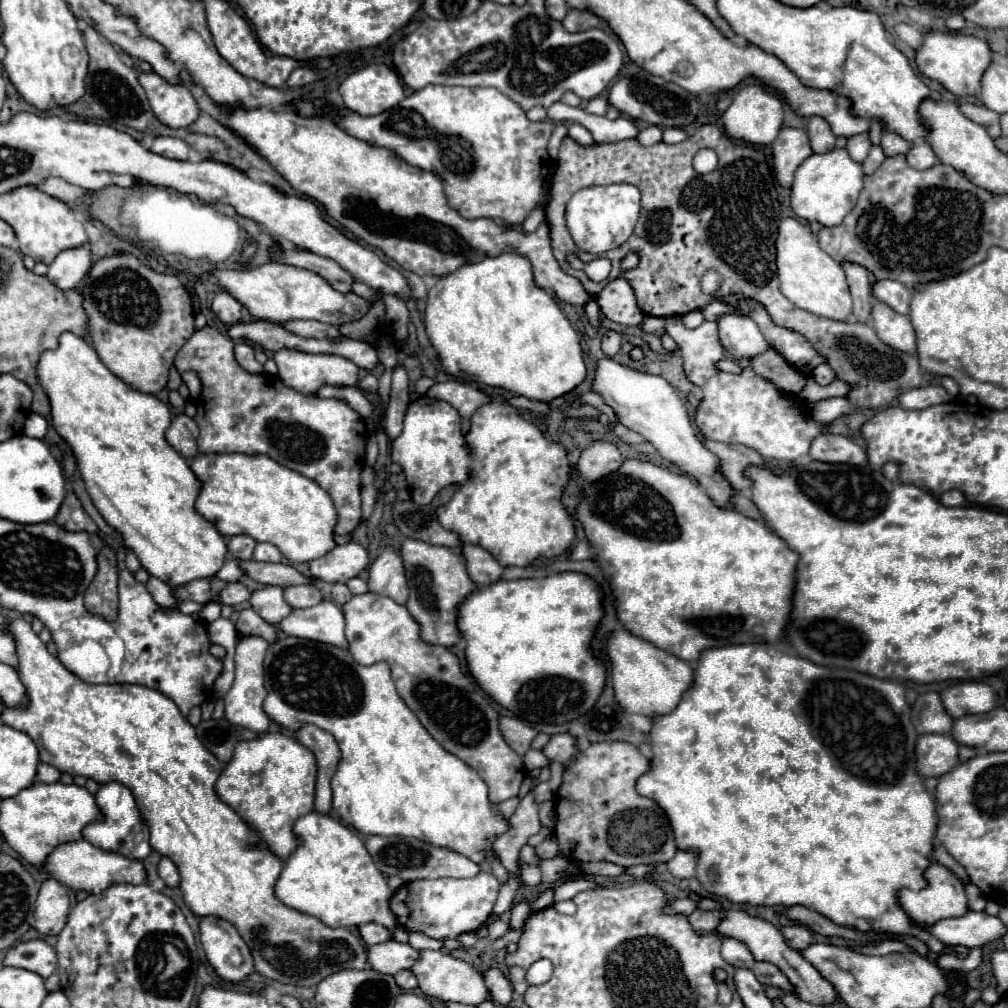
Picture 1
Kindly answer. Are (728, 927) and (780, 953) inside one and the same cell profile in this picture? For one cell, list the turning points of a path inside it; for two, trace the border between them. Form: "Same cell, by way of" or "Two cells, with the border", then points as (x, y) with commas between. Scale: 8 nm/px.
Same cell, by way of (775, 939)

